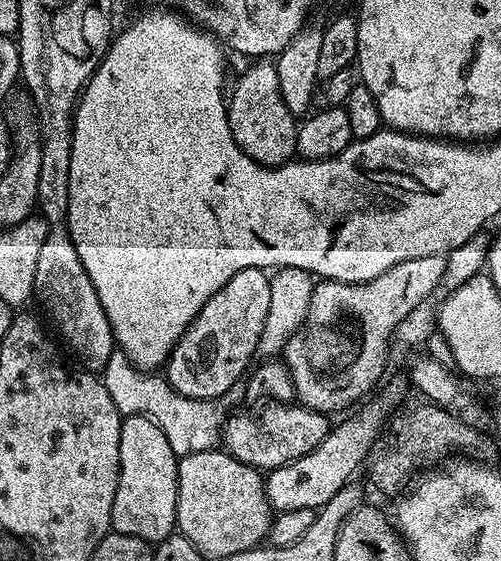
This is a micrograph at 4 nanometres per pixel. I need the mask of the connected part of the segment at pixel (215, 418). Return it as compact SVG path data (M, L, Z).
M115 351L110 356L106 366L100 370L100 376L119 413L123 417L151 417L160 427L160 431L164 431L168 443L172 443L172 451L177 457L187 457L190 453L219 448L228 420L228 412L226 413L221 400L205 401L180 395L180 391L176 391L166 382L165 376L151 375L137 369L121 351Z

